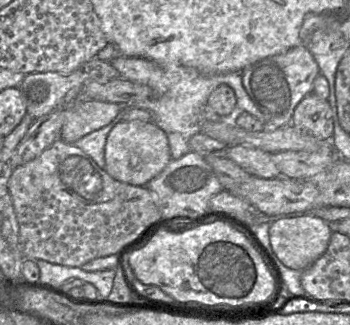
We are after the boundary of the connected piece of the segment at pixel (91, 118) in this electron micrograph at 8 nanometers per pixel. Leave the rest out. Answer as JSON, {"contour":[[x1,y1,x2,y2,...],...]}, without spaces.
{"contour":[[84,101,65,111,60,140,73,144,85,135,109,124,121,111,117,103]]}

